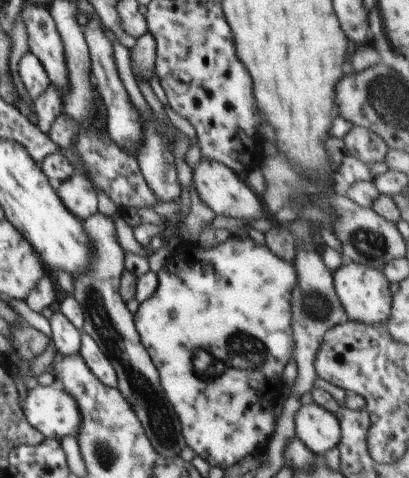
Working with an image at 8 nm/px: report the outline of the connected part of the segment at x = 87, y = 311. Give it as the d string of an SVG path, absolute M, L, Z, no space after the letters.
M96 211L88 220L82 222L82 226L88 234L91 259L87 269L73 278L74 289L71 292L83 310L85 321L82 332L89 334L99 344L108 360L111 360L117 374L117 389L132 405L157 453L165 457L179 455L187 446L181 422L165 395L158 369L142 344L134 315L126 307L120 294L121 274L125 269L125 250L118 243L114 219Z

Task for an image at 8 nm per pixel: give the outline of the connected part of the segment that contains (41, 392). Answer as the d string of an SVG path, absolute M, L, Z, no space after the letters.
M60 381L28 390L22 408L28 422L46 439L61 441L70 435L78 436L83 414L76 399L64 390Z

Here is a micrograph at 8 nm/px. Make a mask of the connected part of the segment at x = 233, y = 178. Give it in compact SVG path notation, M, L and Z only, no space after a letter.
M202 157L197 166L193 168L192 181L200 200L209 206L216 215L229 216L230 218L248 218L248 220L262 218L263 205L256 197L255 192L225 164Z

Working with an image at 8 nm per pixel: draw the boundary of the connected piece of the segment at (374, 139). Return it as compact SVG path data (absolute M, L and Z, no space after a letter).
M353 126L343 140L346 152L354 155L369 168L375 162L385 162L385 154L390 149L378 134L359 126Z

